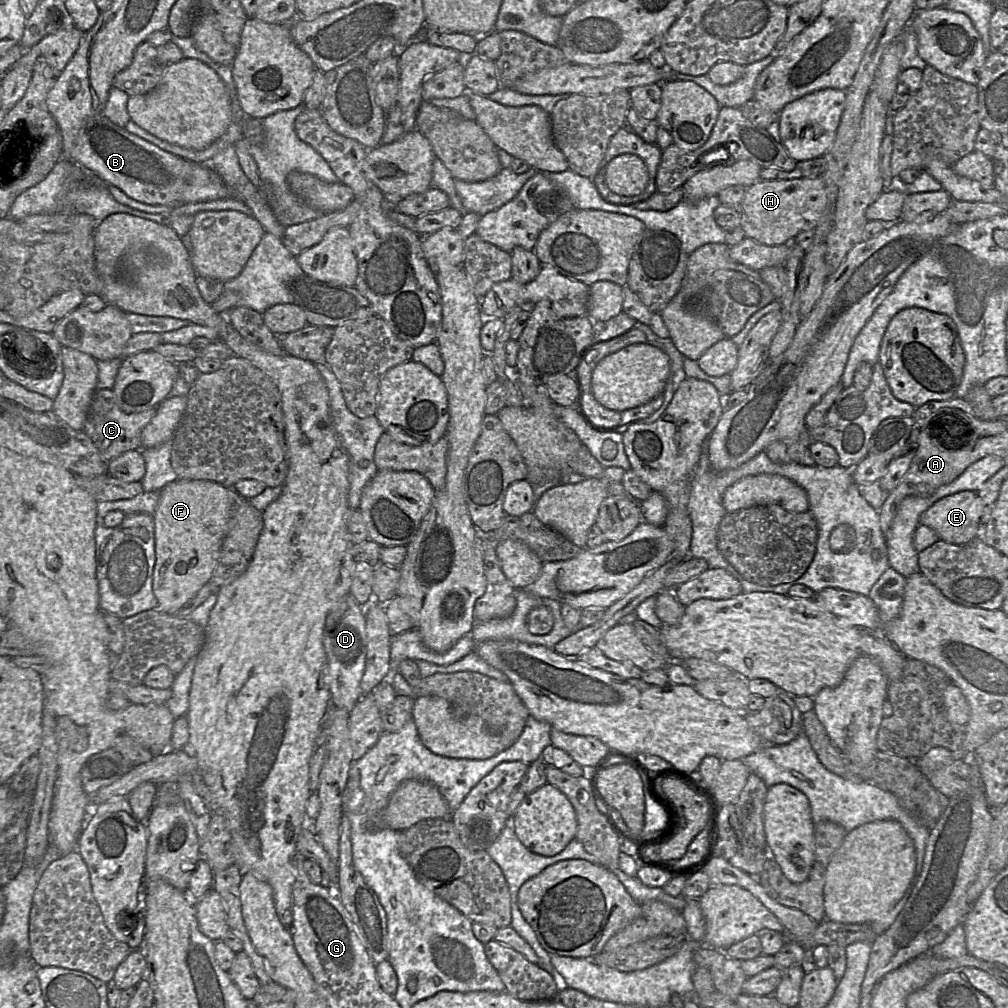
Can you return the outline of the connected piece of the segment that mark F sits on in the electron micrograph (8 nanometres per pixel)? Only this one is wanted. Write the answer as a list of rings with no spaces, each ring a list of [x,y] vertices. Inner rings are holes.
[[[177,479],[168,483],[160,490],[161,496],[158,502],[158,506],[154,513],[155,522],[155,553],[156,563],[153,572],[153,593],[158,600],[157,609],[169,615],[174,615],[184,604],[186,604],[195,594],[210,580],[214,569],[217,566],[219,553],[224,540],[224,537],[228,531],[228,523],[231,516],[231,511],[234,508],[234,504],[237,502],[237,496],[240,496],[233,488],[225,487],[224,485],[210,481],[210,480],[186,480]]]

